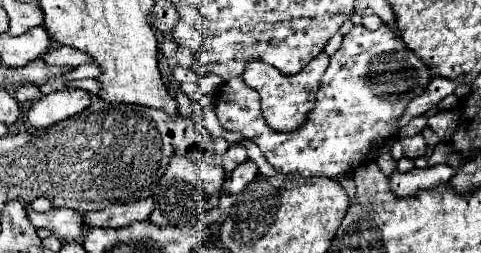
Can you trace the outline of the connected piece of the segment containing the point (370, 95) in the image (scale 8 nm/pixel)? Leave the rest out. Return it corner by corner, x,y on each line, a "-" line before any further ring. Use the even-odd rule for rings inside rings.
382,24
376,32
370,32
364,26
354,26
330,58
326,80
322,80
316,94
316,108
298,130
288,134
274,132
262,118
258,92
246,86
242,76
224,82
216,94
216,114
222,128
240,132
256,142
278,172
304,178
336,178
340,172
356,170
370,158
372,140
384,138
396,128
408,102
420,96
428,82
428,68
424,68
424,62
414,52
404,48
404,42
392,28
384,28
-
394,46
398,46
398,50
394,50

